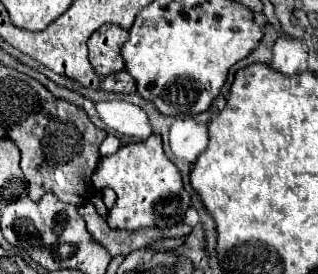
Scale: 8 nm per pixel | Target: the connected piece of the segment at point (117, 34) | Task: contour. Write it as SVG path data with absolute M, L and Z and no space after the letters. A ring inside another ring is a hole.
M103 24L97 28L87 46L89 46L89 62L95 70L97 76L105 78L113 72L123 70L123 60L121 60L121 46L125 44L129 32L119 28L117 24Z

